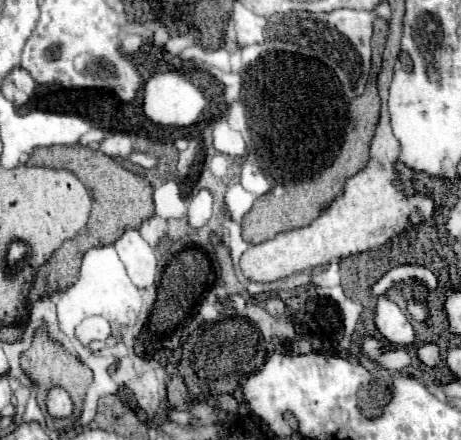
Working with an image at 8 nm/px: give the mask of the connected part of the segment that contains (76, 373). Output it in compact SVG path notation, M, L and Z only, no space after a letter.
M41 324L41 326L37 328L31 348L21 354L21 368L23 368L23 370L27 372L27 376L33 378L33 382L39 386L39 404L41 404L41 406L43 406L43 396L45 396L43 392L47 392L51 384L57 384L57 386L61 386L61 388L65 388L65 390L69 392L69 396L71 396L71 400L73 400L73 414L71 414L71 418L67 418L67 424L73 422L73 418L81 412L85 390L87 390L87 386L91 384L91 370L89 370L85 364L81 364L75 354L67 352L61 344L53 342L51 336L47 334L45 324Z

